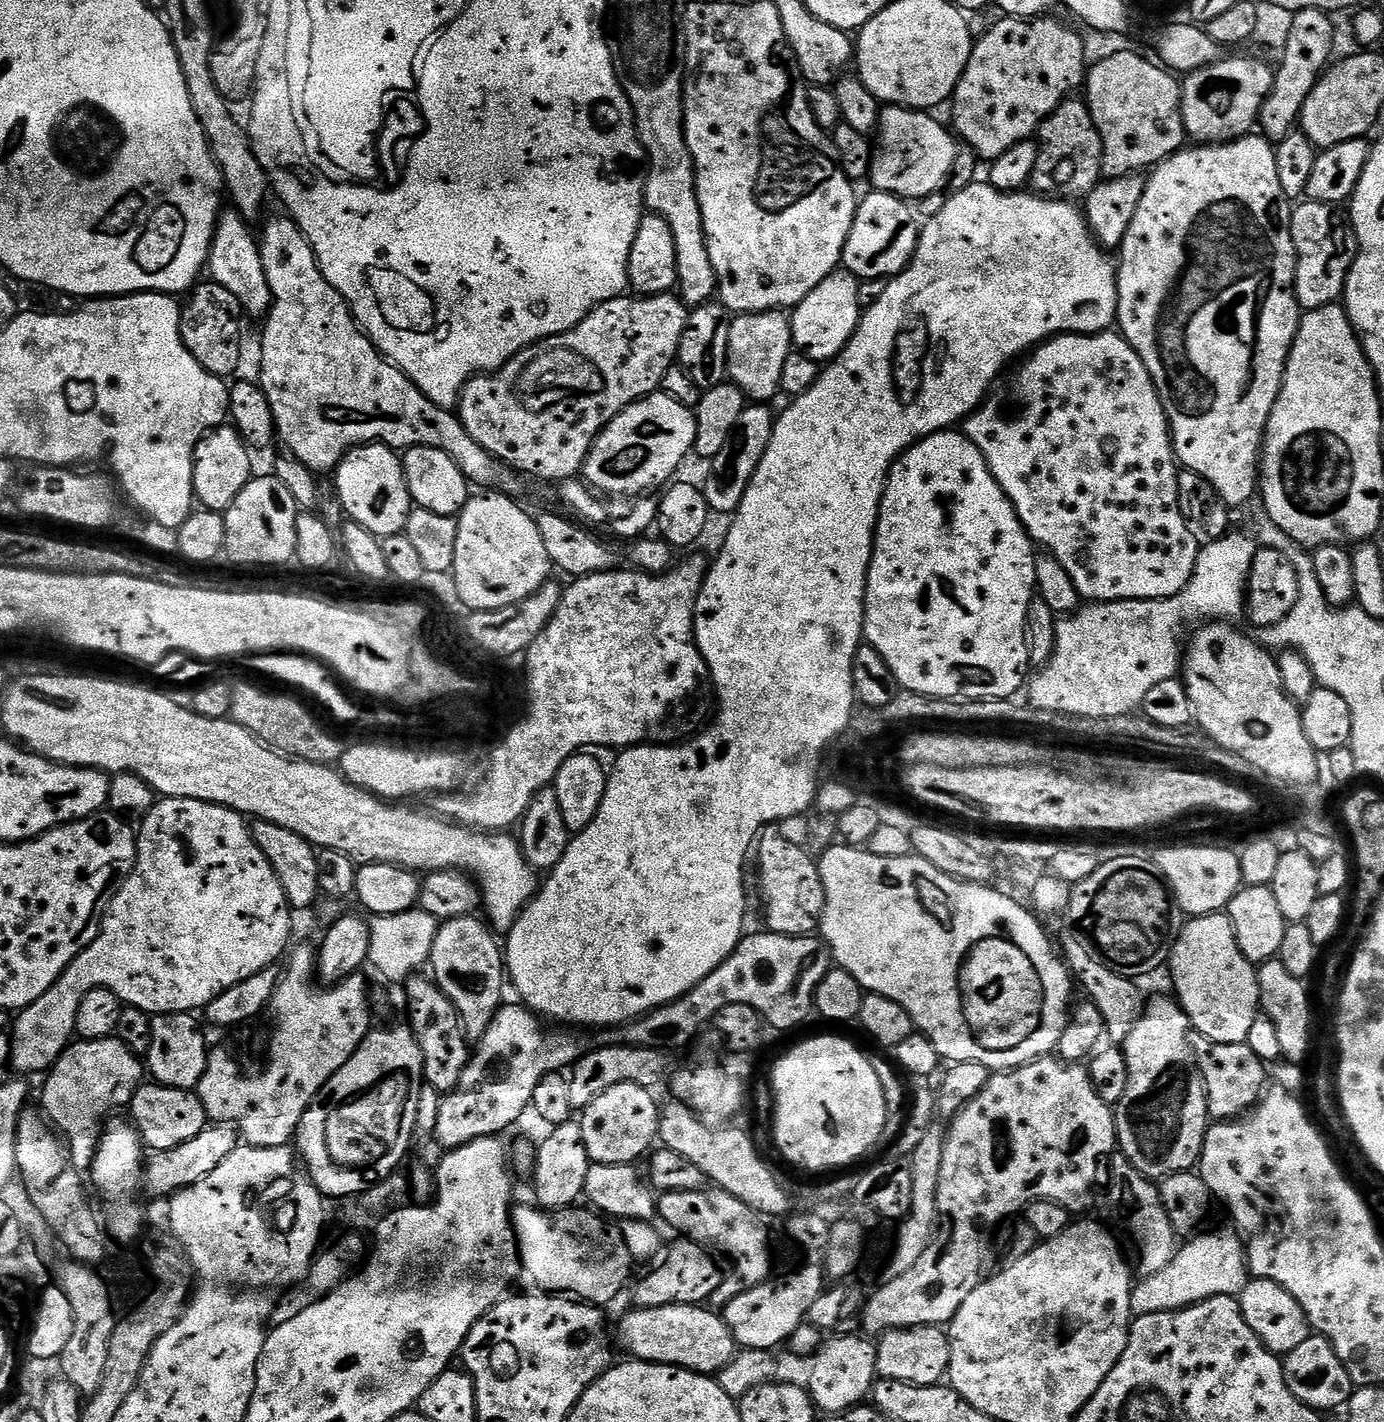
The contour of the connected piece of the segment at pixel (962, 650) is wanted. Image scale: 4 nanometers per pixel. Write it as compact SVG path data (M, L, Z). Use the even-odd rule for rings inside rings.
M960 430L935 432L933 436L918 441L902 453L888 474L884 497L880 500L880 513L876 519L876 536L872 539L872 561L868 567L864 595L863 639L874 646L874 650L878 650L882 658L886 658L886 666L894 670L894 678L898 678L901 689L906 691L946 700L1007 700L1015 697L1015 692L1020 687L1020 691L1025 687L1030 676L1026 650L1026 614L1030 610L1032 597L1037 595L1034 578L1037 555L1032 537L1022 526L1010 498L988 469L986 458L980 453L978 446Z

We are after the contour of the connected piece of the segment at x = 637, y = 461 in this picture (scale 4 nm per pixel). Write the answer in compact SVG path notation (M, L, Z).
M657 390L651 396L644 396L626 406L622 414L614 417L601 430L600 437L592 443L588 457L584 459L582 476L605 497L636 498L651 493L651 488L659 489L667 485L675 477L672 475L679 470L688 452L690 456L695 447L696 417L693 409L682 406L682 402L674 402L674 398Z

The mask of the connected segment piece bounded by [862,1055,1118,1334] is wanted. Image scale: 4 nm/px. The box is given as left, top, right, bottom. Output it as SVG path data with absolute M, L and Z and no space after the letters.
M1050 1055L1032 1060L1020 1068L1000 1070L992 1074L978 1095L969 1101L956 1116L952 1117L947 1125L947 1136L941 1158L941 1176L938 1178L937 1188L938 1231L935 1233L932 1243L912 1269L906 1271L894 1282L875 1289L876 1293L869 1298L868 1305L865 1303L862 1308L865 1328L863 1331L883 1334L894 1328L927 1328L951 1324L954 1314L958 1314L962 1302L966 1302L966 1298L970 1298L970 1294L974 1294L980 1281L985 1279L984 1267L987 1266L991 1256L993 1259L994 1237L1001 1225L1009 1218L1023 1213L1024 1209L1035 1200L1053 1200L1061 1204L1063 1208L1068 1209L1069 1212L1079 1214L1092 1200L1092 1187L1096 1184L1096 1175L1100 1172L1100 1163L1104 1159L1105 1163L1117 1151L1117 1148L1116 1118L1113 1109L1106 1102L1102 1102L1102 1098L1098 1096L1098 1090L1094 1090L1094 1082L1083 1063L1065 1063L1055 1055Z

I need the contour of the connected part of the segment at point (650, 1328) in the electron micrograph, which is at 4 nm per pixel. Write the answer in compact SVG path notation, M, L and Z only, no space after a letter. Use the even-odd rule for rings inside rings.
M671 1304L670 1306L658 1306L657 1308L637 1308L633 1307L632 1312L628 1312L620 1320L620 1340L618 1336L618 1344L625 1348L629 1353L629 1357L638 1360L648 1360L652 1364L673 1364L679 1368L689 1368L692 1372L703 1372L705 1374L719 1374L731 1360L735 1359L738 1353L738 1345L735 1338L732 1336L732 1332L728 1329L727 1322L724 1320L723 1315L717 1314L716 1316L712 1312L707 1312L707 1307L699 1304Z

